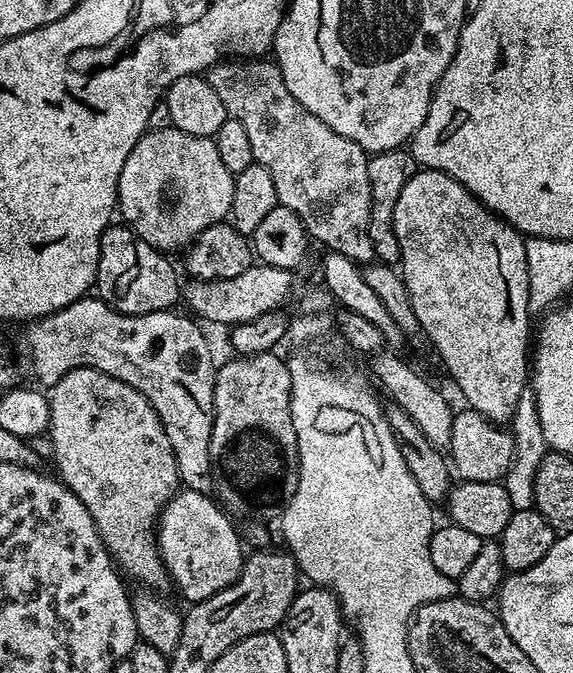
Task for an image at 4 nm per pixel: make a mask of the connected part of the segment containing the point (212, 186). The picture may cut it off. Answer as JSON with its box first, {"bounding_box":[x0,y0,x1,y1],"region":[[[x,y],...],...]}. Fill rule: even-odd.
{"bounding_box":[116,126,234,254],"region":[[[171,126],[149,130],[130,150],[126,166],[118,178],[116,202],[119,215],[124,215],[123,223],[138,233],[150,246],[165,254],[172,254],[175,248],[187,249],[193,240],[210,226],[221,223],[231,213],[234,198],[234,174],[226,170],[218,154],[215,139],[210,136],[195,136]]]}

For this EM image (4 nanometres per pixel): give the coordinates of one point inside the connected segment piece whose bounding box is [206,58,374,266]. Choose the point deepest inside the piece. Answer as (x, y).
(324, 178)

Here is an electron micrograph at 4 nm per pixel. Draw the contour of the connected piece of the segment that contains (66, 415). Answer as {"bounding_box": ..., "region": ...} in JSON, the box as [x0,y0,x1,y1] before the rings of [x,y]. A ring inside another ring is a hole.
{"bounding_box":[46,368,181,590],"region":[[[96,368],[70,370],[47,393],[50,402],[50,422],[46,433],[52,439],[52,452],[56,455],[56,468],[62,483],[86,506],[94,526],[108,547],[117,569],[129,581],[153,590],[169,587],[170,577],[160,556],[156,542],[156,529],[165,504],[181,487],[176,459],[166,438],[166,430],[150,402],[134,386],[100,372]]]}

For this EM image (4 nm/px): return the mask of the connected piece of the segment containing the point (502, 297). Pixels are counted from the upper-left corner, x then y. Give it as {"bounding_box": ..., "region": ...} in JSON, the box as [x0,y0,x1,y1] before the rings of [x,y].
{"bounding_box":[392,168,530,422],"region":[[[433,168],[418,170],[406,182],[402,194],[398,194],[398,202],[394,202],[394,218],[392,219],[394,234],[398,234],[398,246],[400,247],[399,271],[402,273],[404,285],[410,294],[410,306],[414,306],[414,314],[418,317],[423,339],[432,343],[434,351],[440,355],[446,371],[452,375],[458,391],[464,395],[463,403],[472,408],[478,414],[482,414],[487,420],[508,422],[516,412],[520,399],[526,396],[526,389],[530,384],[530,332],[528,336],[528,271],[526,270],[526,250],[524,249],[525,237],[516,229],[511,228],[506,221],[501,220],[495,212],[485,206],[476,196],[466,190],[454,178],[450,178],[445,172],[435,172]]]}

